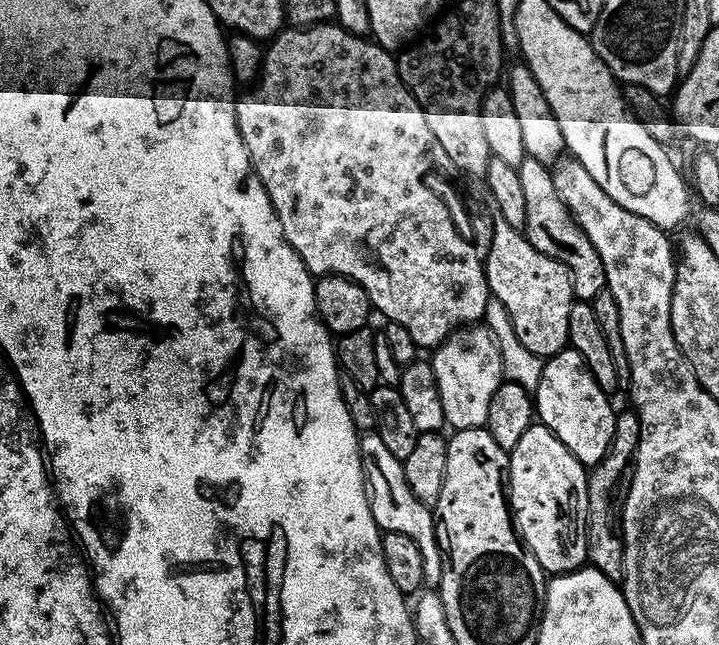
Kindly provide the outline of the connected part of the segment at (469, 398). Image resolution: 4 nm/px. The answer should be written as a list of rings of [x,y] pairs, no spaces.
[[[486,326],[457,328],[431,353],[430,363],[432,368],[442,372],[434,374],[434,378],[438,382],[438,395],[442,398],[445,425],[452,430],[485,427],[490,414],[490,398],[494,398],[494,390],[498,390],[504,380],[502,354],[492,332]]]

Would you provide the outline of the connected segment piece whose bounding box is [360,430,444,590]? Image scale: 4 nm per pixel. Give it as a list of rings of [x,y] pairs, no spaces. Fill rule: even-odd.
[[[373,430],[360,436],[360,460],[364,464],[364,482],[368,490],[370,510],[374,514],[374,522],[384,532],[406,534],[418,542],[418,550],[422,550],[422,567],[426,569],[425,585],[432,590],[439,589],[440,576],[444,573],[444,560],[440,543],[436,537],[436,521],[429,505],[418,502],[414,498],[414,490],[410,490],[410,482],[406,482],[404,462],[394,458],[390,450],[383,444],[379,432]]]

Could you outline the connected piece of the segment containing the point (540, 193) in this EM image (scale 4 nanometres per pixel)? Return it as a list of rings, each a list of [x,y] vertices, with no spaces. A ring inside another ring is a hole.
[[[525,158],[518,167],[522,178],[522,194],[526,198],[526,222],[522,229],[525,238],[530,242],[530,246],[534,246],[534,250],[566,266],[572,279],[572,294],[576,300],[591,302],[606,288],[606,270],[602,266],[602,258],[598,258],[598,250],[594,250],[590,238],[576,225],[572,213],[558,194],[549,165]]]

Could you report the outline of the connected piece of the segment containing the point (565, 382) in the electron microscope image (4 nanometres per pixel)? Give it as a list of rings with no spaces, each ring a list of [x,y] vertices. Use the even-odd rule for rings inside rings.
[[[571,346],[562,349],[556,356],[545,359],[542,378],[534,390],[534,412],[539,423],[544,424],[562,441],[585,466],[597,464],[608,452],[610,442],[614,438],[616,412],[610,401],[609,393],[603,392],[598,382],[590,374],[582,354],[578,354]]]

